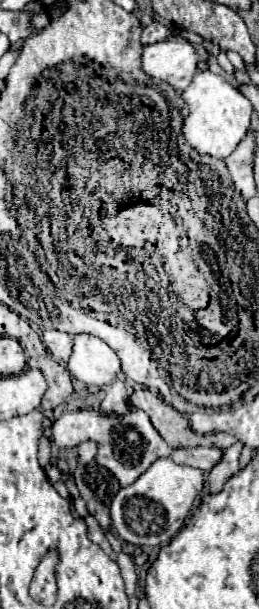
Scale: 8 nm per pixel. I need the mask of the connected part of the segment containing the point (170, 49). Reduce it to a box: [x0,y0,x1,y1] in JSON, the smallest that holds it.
[142,37,196,91]

